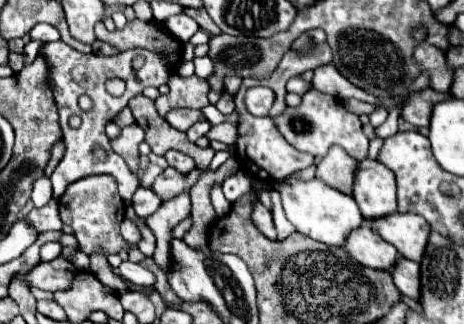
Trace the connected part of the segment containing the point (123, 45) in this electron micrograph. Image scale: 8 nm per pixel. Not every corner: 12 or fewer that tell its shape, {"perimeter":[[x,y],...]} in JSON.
{"perimeter":[[144,21],[126,23],[112,33],[96,25],[96,39],[128,51],[136,47],[170,51],[170,71],[176,69],[180,41]]}

